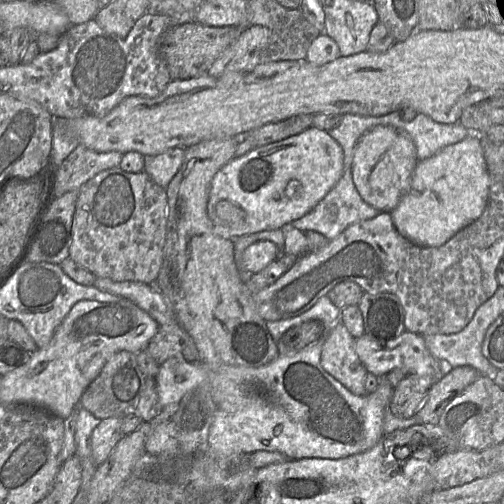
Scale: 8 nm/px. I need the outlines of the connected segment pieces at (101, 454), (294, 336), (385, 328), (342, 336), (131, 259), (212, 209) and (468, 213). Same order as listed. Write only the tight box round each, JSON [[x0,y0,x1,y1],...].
[[90,416,123,466],[276,320,325,355],[358,292,405,343],[321,323,368,395],[69,166,167,284],[207,126,344,239],[391,133,490,247]]

